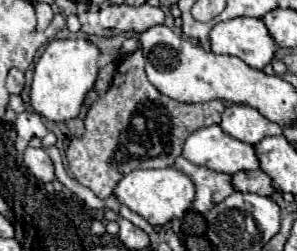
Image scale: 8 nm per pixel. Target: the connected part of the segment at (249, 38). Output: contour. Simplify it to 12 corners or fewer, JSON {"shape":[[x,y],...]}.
{"shape":[[240,16],[210,32],[212,52],[262,70],[276,44],[264,20]]}

